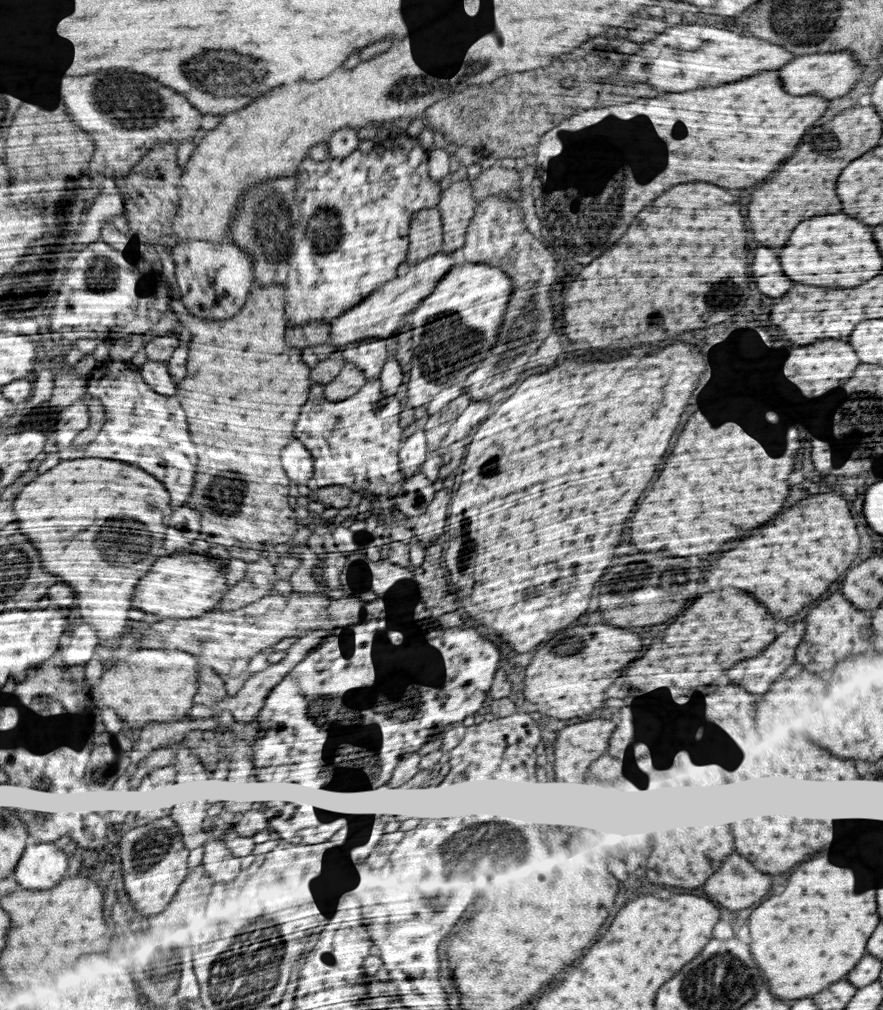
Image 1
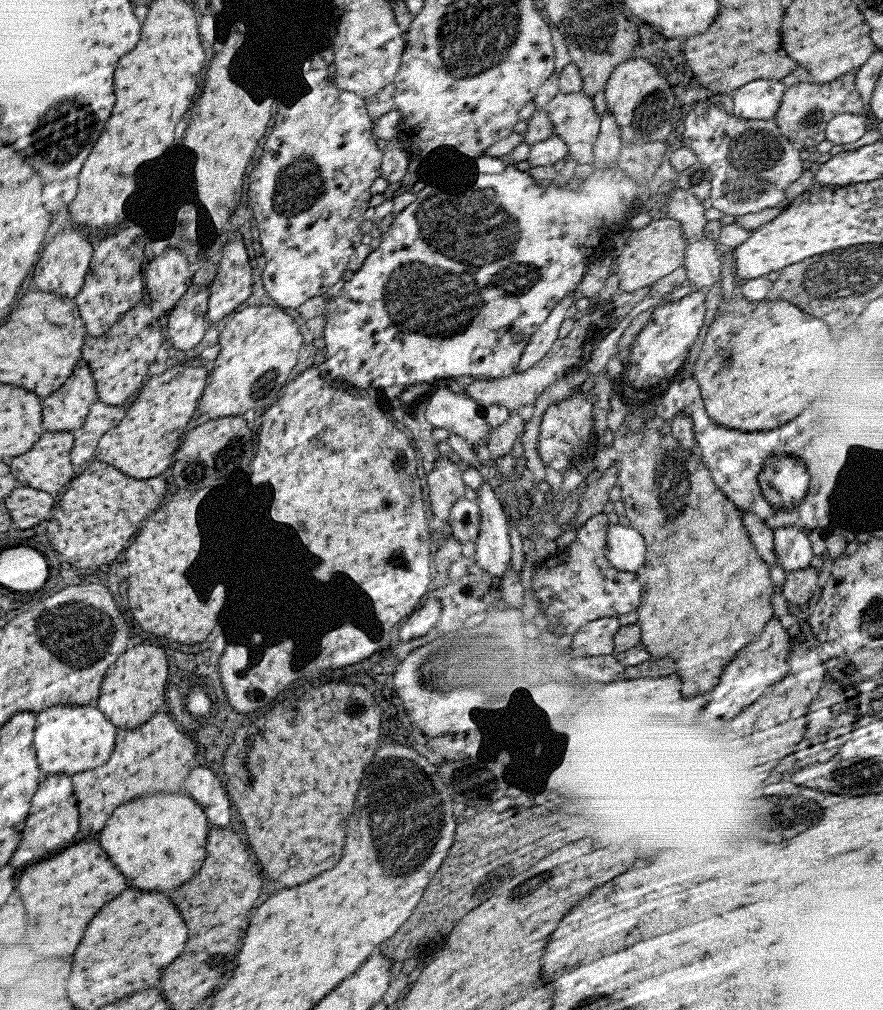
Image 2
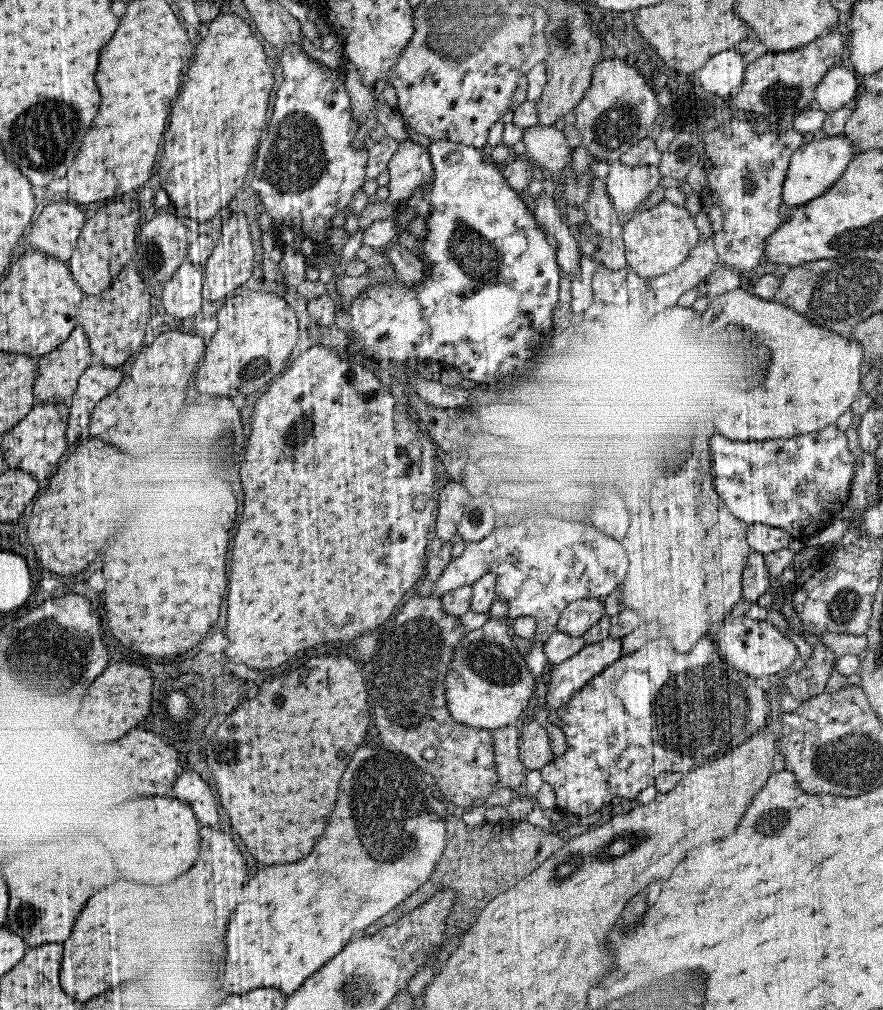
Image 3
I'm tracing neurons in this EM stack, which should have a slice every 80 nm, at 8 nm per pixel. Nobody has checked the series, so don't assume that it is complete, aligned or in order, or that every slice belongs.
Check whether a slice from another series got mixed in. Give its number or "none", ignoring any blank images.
none

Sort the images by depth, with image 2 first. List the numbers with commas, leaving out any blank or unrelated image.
2, 1, 3

